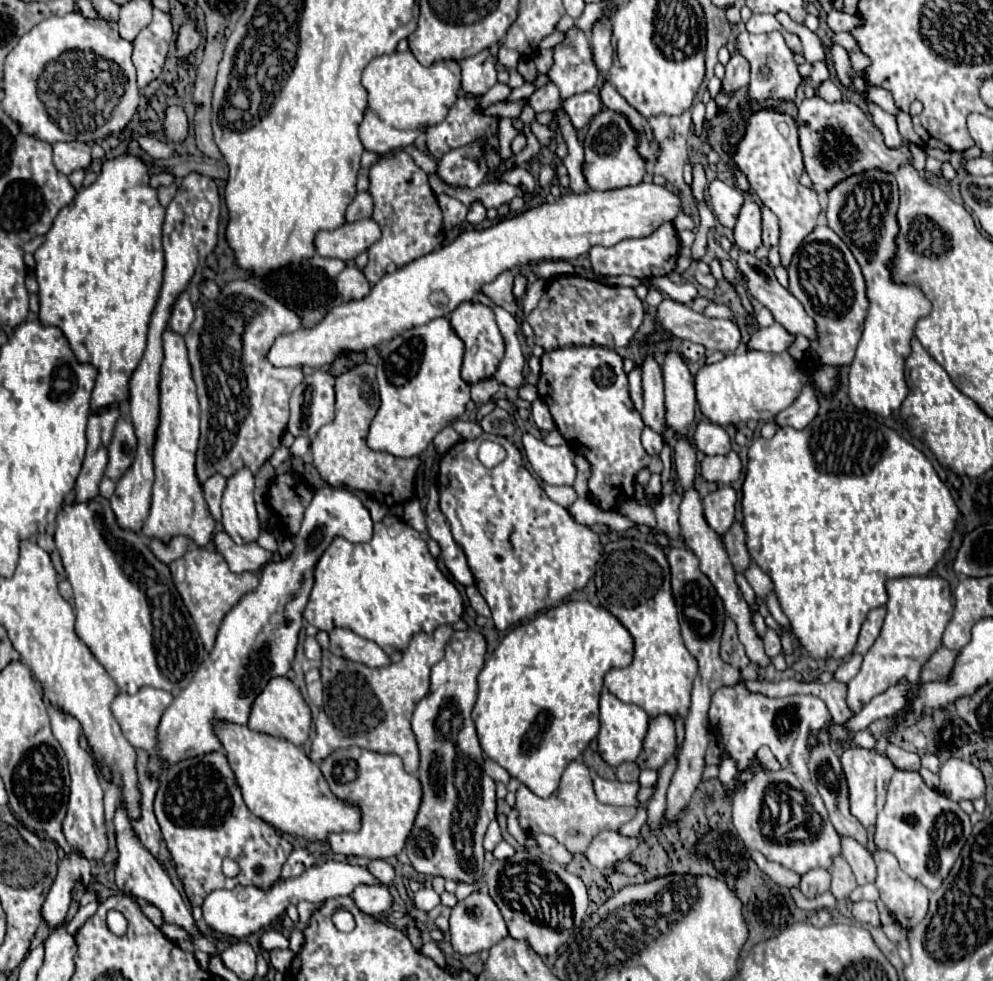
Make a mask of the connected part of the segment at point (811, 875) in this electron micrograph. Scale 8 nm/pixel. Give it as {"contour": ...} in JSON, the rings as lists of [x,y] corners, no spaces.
{"contour":[[[815,868],[807,874],[801,876],[801,884],[799,884],[799,890],[807,896],[807,898],[815,898],[819,894],[819,888],[821,888],[821,894],[825,890],[829,890],[829,882],[831,882],[831,876],[825,868]]]}

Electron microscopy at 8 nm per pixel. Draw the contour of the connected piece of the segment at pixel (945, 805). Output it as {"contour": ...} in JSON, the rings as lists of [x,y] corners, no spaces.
{"contour":[[[897,770],[887,786],[887,800],[877,814],[873,842],[879,850],[891,852],[905,874],[919,880],[929,890],[937,890],[959,858],[965,840],[971,834],[971,820],[953,800],[929,788],[919,772]]]}

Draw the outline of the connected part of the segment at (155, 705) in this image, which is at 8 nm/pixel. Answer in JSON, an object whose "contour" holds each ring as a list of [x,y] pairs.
{"contour":[[[147,686],[137,694],[119,692],[111,704],[111,710],[121,726],[123,736],[135,748],[151,752],[157,746],[157,724],[171,700],[173,696],[169,692]]]}

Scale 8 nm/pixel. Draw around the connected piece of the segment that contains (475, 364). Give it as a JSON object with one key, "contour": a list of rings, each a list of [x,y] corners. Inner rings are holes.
{"contour":[[[467,300],[463,304],[459,304],[459,308],[455,308],[455,312],[451,312],[449,316],[453,330],[457,332],[457,336],[463,340],[465,344],[465,358],[463,358],[463,368],[461,368],[461,376],[467,384],[475,384],[479,380],[491,378],[505,354],[505,340],[499,332],[499,326],[495,322],[495,314],[489,306],[481,304],[481,302],[473,302]]]}

